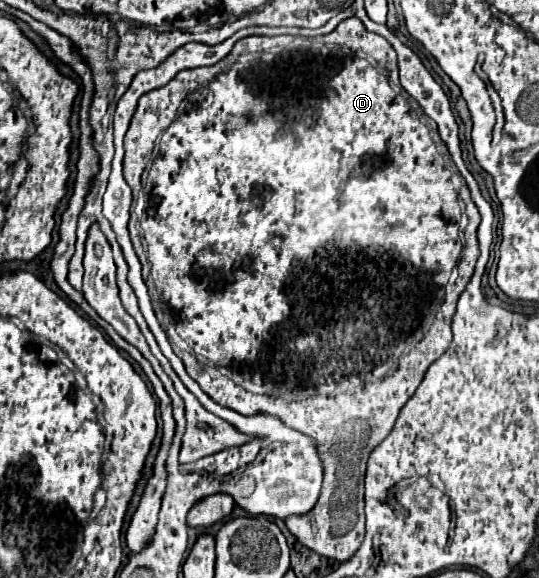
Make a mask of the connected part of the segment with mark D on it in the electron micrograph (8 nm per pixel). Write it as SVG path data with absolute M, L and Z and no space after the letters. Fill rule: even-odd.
M356 16L342 20L334 32L322 36L322 42L326 42L324 48L322 46L312 48L310 38L302 38L302 36L274 36L274 38L246 36L234 44L234 50L220 64L178 72L178 76L170 80L164 88L144 94L138 102L138 110L134 112L134 118L124 138L124 148L126 148L124 178L132 186L132 192L138 194L142 188L140 176L152 160L152 152L158 140L158 152L144 180L146 182L144 190L148 190L148 200L146 200L144 214L140 218L144 240L148 242L148 260L152 264L150 276L160 292L162 302L172 310L172 316L176 320L176 332L198 352L198 356L204 356L206 360L218 366L218 386L202 386L202 390L210 398L220 406L236 410L244 416L256 416L256 414L276 416L288 428L314 440L318 448L318 458L322 460L322 468L324 468L322 492L316 506L310 512L288 516L286 526L302 546L318 552L320 556L328 556L338 562L344 562L358 550L358 546L364 540L364 474L366 474L368 454L390 434L398 412L414 396L428 366L448 350L452 342L450 324L456 312L456 300L464 290L470 278L470 272L462 266L460 274L464 276L462 278L464 282L456 282L454 292L448 292L444 304L438 310L438 296L442 294L442 286L448 284L452 272L457 271L458 250L462 250L462 242L458 242L458 192L450 182L450 173L454 173L454 169L455 173L460 172L447 148L436 148L434 140L430 138L428 126L422 124L420 120L420 116L424 114L416 114L410 108L408 100L401 96L404 94L404 89L399 82L397 54L394 48L382 36L368 32L360 22L360 18ZM328 46L346 46L346 50L354 56L350 54L338 56L338 50L328 50ZM352 152L354 152L354 158L348 156ZM447 153L449 159L442 159L442 155ZM340 278L374 278L374 280L340 280Z

